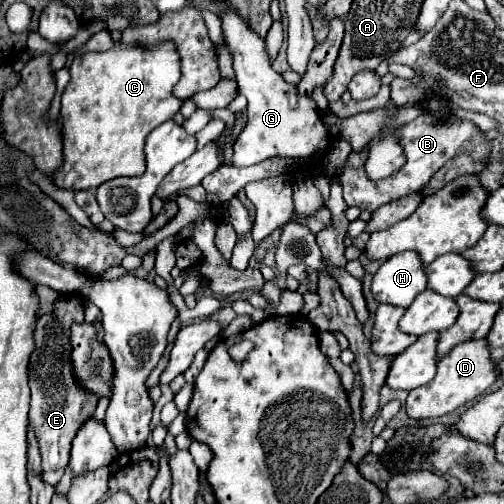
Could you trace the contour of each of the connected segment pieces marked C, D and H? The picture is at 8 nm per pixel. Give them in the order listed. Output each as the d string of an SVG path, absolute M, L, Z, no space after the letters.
M116 43L110 51L104 51L104 53L86 53L86 55L80 55L80 57L74 57L72 65L70 65L70 83L66 85L64 93L62 93L62 107L60 107L60 115L62 115L62 143L64 143L64 167L60 167L60 175L56 175L56 187L62 187L62 189L70 189L70 191L88 191L88 189L96 189L100 187L100 183L104 181L110 181L110 179L116 179L116 177L136 177L136 175L142 175L144 173L144 153L142 153L142 147L144 147L144 139L148 137L148 133L158 127L160 123L168 121L174 117L174 113L182 107L182 101L176 99L172 95L172 87L178 83L180 79L180 57L176 53L176 47L172 43L162 43L160 47L152 47L148 51L142 51L140 47L124 47L124 43Z
M476 339L476 341L460 343L438 361L438 373L432 379L432 383L410 391L406 401L406 413L414 419L446 415L458 409L460 405L476 399L478 395L482 395L496 379L498 379L498 365L492 361L488 341Z
M402 251L384 265L372 279L372 293L380 303L410 307L412 299L426 289L426 267L420 263L416 251Z

